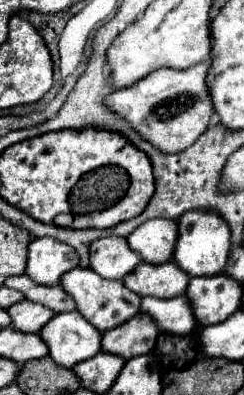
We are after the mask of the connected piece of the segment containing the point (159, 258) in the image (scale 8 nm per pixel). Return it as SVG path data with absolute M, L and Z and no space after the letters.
M151 219L139 225L139 229L135 229L127 241L143 261L159 265L171 259L177 235L177 219Z

